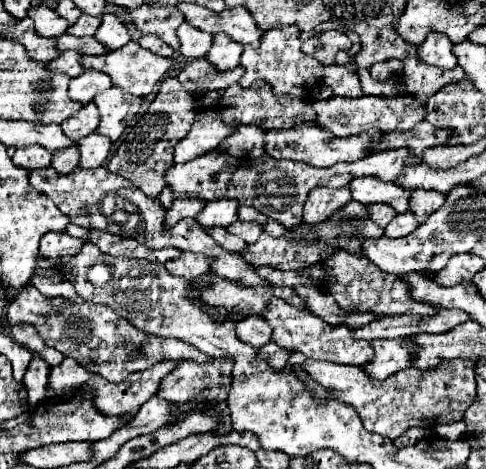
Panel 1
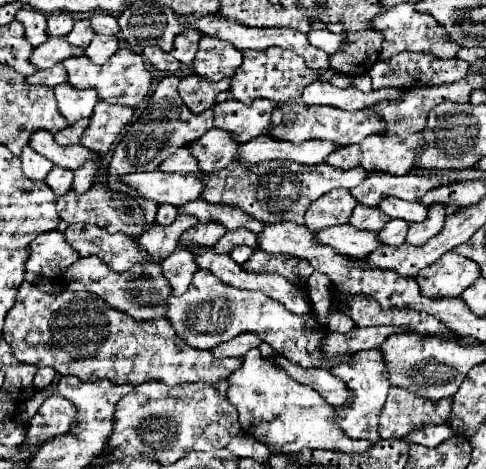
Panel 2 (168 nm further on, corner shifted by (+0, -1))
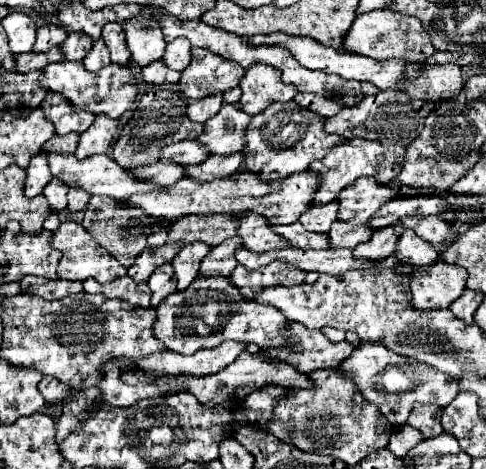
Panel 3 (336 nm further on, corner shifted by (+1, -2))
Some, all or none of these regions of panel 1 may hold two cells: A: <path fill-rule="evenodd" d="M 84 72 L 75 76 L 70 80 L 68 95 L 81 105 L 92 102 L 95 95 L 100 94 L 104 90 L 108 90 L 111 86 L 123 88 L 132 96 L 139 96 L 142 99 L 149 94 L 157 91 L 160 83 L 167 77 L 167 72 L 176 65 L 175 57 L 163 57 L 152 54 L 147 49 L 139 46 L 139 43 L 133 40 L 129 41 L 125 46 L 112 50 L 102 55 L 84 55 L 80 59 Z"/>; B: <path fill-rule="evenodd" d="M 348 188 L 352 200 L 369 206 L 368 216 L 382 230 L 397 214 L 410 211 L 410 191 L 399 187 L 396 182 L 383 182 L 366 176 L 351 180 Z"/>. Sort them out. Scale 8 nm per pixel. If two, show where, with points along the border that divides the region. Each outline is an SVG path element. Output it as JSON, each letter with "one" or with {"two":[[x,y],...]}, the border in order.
{"A":{"two":[[84,70],[93,68],[102,71],[114,84]]},"B":{"two":[[368,205],[375,202],[383,202],[391,206],[398,213]]}}

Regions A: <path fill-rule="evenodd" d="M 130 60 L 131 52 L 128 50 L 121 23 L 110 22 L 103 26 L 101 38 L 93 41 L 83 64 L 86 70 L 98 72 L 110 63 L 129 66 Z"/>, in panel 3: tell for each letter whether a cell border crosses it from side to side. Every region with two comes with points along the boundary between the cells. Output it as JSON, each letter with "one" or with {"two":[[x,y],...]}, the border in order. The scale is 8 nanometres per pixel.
{"A":{"two":[[101,36],[110,55],[111,62]]}}

